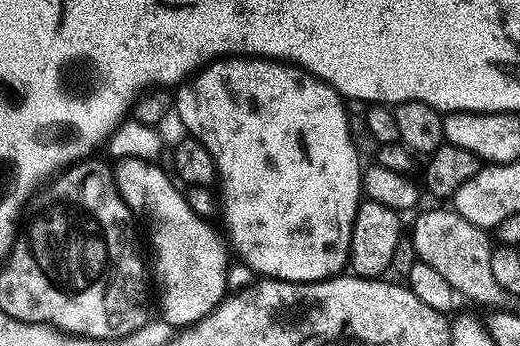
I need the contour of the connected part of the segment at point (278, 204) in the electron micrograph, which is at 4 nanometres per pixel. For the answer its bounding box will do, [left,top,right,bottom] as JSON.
[175,56,359,282]

